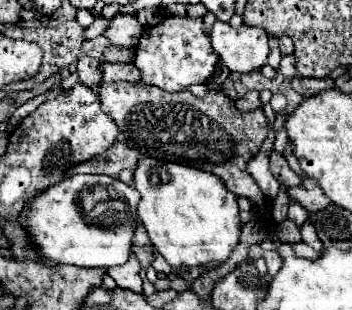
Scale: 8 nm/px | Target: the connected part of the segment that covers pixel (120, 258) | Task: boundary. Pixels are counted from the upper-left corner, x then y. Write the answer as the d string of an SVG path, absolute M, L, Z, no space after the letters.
M77 174L69 176L63 182L31 196L21 210L17 222L25 228L33 250L47 260L49 264L73 264L81 268L111 268L125 264L131 254L131 236L137 228L137 208L139 196L137 190L117 178L111 176L93 176L93 174Z

